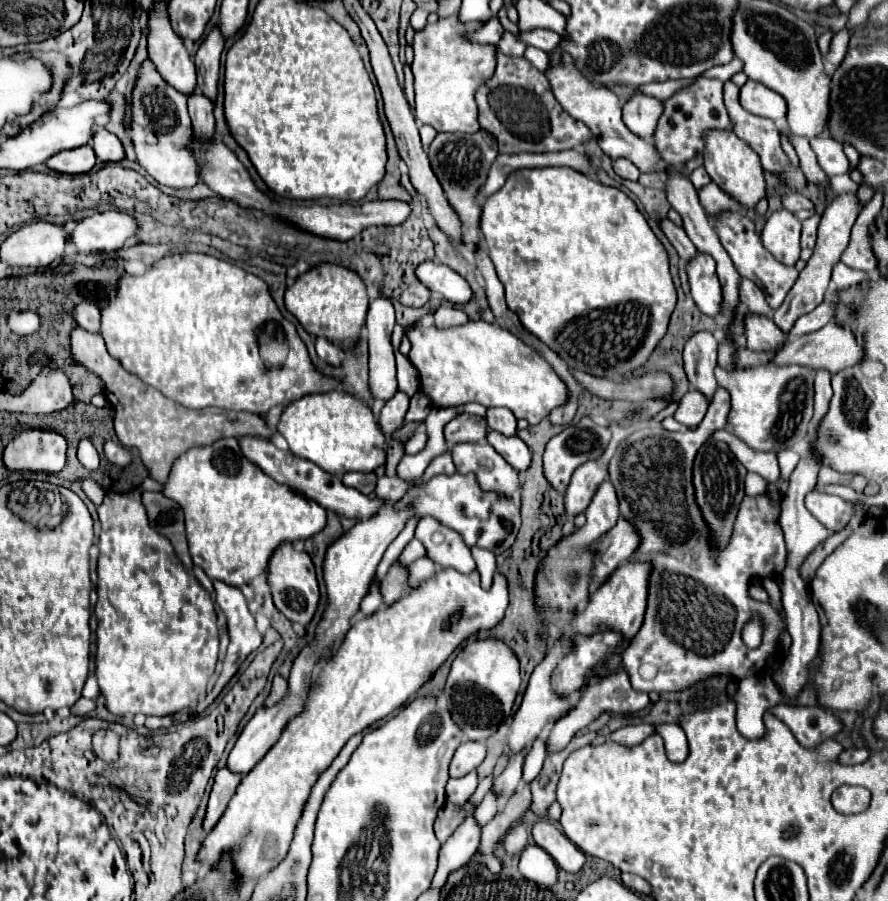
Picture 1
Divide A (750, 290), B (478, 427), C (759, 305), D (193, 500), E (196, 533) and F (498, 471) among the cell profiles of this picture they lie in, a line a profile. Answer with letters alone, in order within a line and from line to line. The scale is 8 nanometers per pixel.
A C
B
D E
F

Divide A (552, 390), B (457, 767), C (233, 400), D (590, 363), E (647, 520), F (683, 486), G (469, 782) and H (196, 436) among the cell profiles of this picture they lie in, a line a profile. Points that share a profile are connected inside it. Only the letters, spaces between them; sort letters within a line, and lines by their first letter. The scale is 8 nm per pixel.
A
B
C
D
E F
G
H

